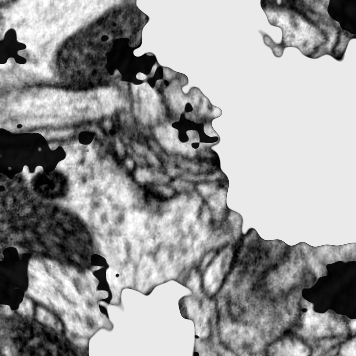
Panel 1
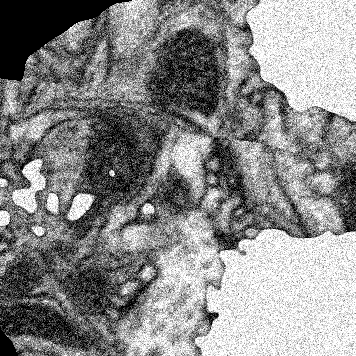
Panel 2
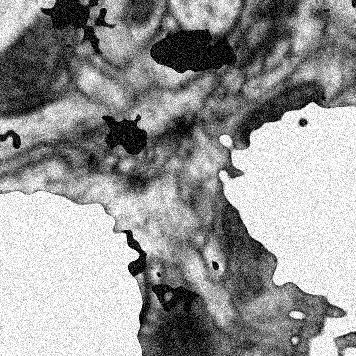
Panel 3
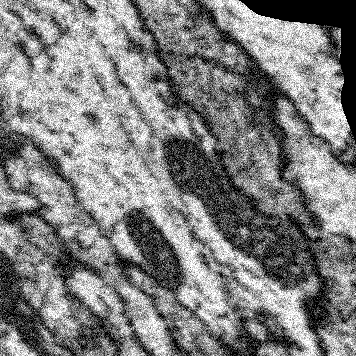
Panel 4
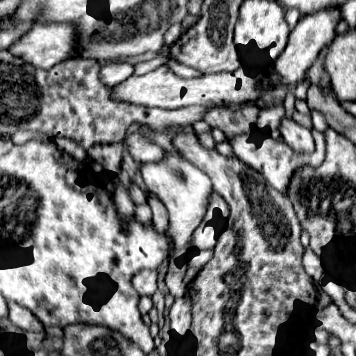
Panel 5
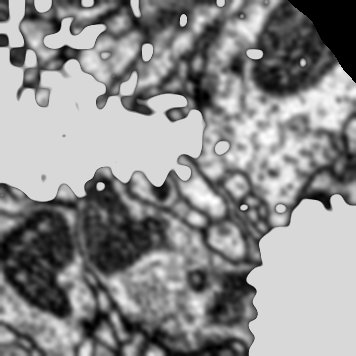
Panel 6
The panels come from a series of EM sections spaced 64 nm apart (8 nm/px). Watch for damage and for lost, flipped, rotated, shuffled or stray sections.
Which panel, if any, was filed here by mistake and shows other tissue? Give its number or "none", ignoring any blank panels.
4

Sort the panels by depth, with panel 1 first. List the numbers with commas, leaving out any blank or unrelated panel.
1, 3, 2, 6, 5

